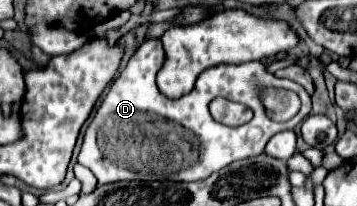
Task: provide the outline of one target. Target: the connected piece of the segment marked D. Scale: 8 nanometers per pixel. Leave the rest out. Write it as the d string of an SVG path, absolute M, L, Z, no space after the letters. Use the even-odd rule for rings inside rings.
M156 38L142 42L126 68L118 74L118 80L110 84L108 96L104 98L92 124L88 126L78 162L90 168L100 184L120 180L192 182L208 178L210 174L222 170L236 160L262 154L264 146L274 134L278 134L280 130L296 128L310 114L312 108L310 96L300 84L286 78L276 78L262 62L210 66L198 76L196 86L190 94L180 98L168 98L160 92L156 84L156 74L160 68L158 64L162 62L166 62L162 42ZM260 86L294 90L302 100L300 112L288 122L272 122L266 116L264 106L260 104ZM218 96L248 106L254 112L254 120L238 128L228 128L214 122L208 112L208 104Z

